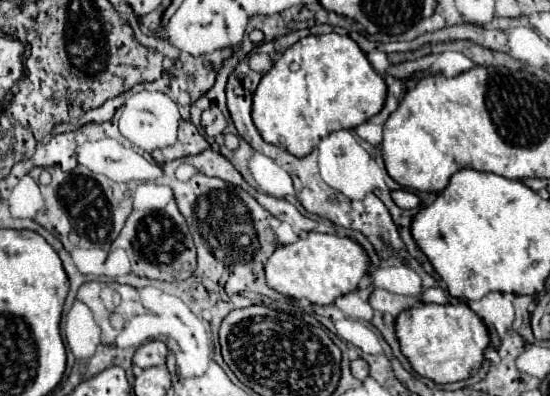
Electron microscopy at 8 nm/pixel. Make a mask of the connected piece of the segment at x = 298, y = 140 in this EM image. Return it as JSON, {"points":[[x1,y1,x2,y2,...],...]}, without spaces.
{"points":[[309,35,289,47,275,61,273,69,263,75,257,91,253,93,253,123,267,143,283,147,295,157,305,157,327,133,355,129,377,115,385,105,385,91,385,79,373,69,361,47,349,35]]}

